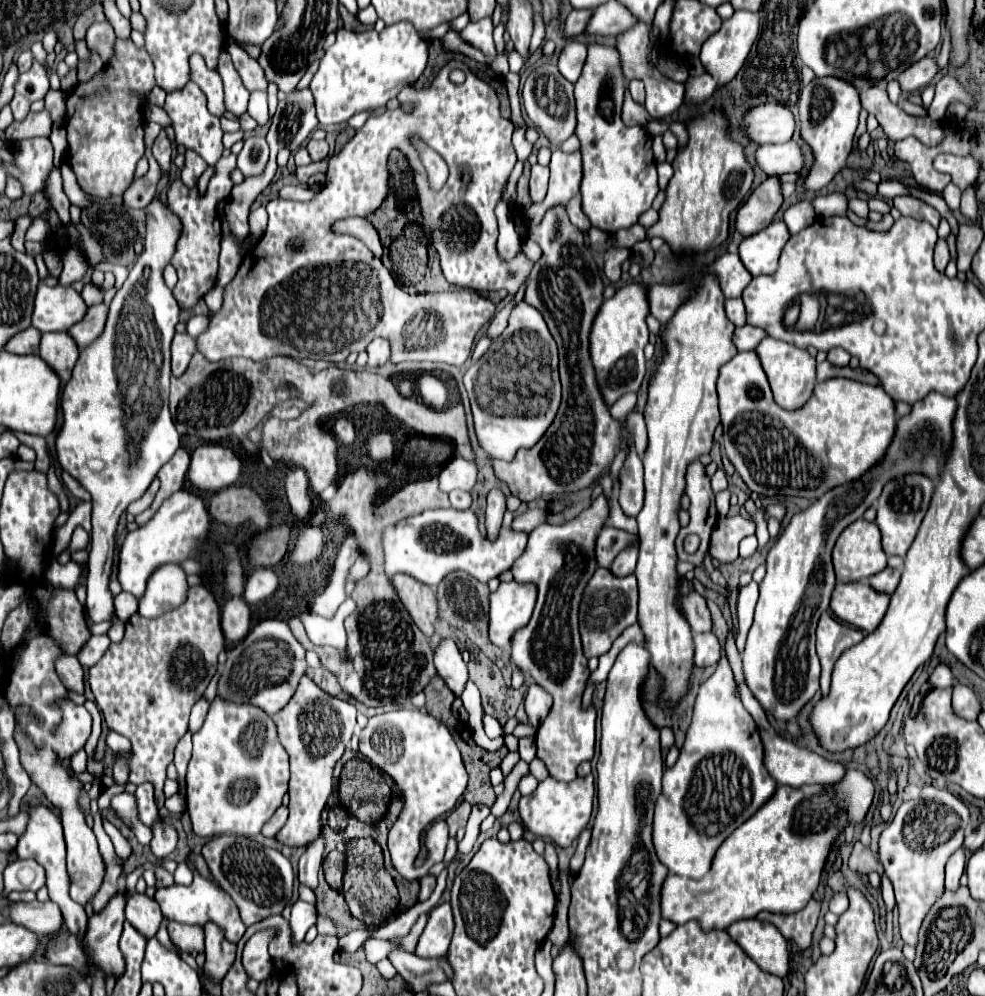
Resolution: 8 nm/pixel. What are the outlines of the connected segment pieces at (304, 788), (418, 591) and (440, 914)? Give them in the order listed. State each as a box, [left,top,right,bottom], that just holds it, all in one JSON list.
[[274,677,356,847],[392,573,438,637],[416,902,454,957]]

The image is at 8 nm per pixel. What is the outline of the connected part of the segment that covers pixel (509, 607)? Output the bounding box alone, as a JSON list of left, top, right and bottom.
[490,583,538,649]

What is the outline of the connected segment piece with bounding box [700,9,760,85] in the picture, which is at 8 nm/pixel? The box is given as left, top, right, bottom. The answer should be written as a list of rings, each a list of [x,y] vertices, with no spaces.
[[[740,9],[740,11],[734,11],[734,15],[730,19],[726,19],[722,23],[722,27],[704,43],[704,47],[700,51],[700,61],[706,67],[706,71],[712,77],[718,79],[718,85],[726,85],[728,81],[734,79],[734,75],[744,65],[758,33],[760,33],[760,15],[758,15],[758,11]]]

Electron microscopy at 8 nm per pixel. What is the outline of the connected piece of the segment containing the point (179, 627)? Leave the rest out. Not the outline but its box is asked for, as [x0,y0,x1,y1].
[88,587,224,807]

